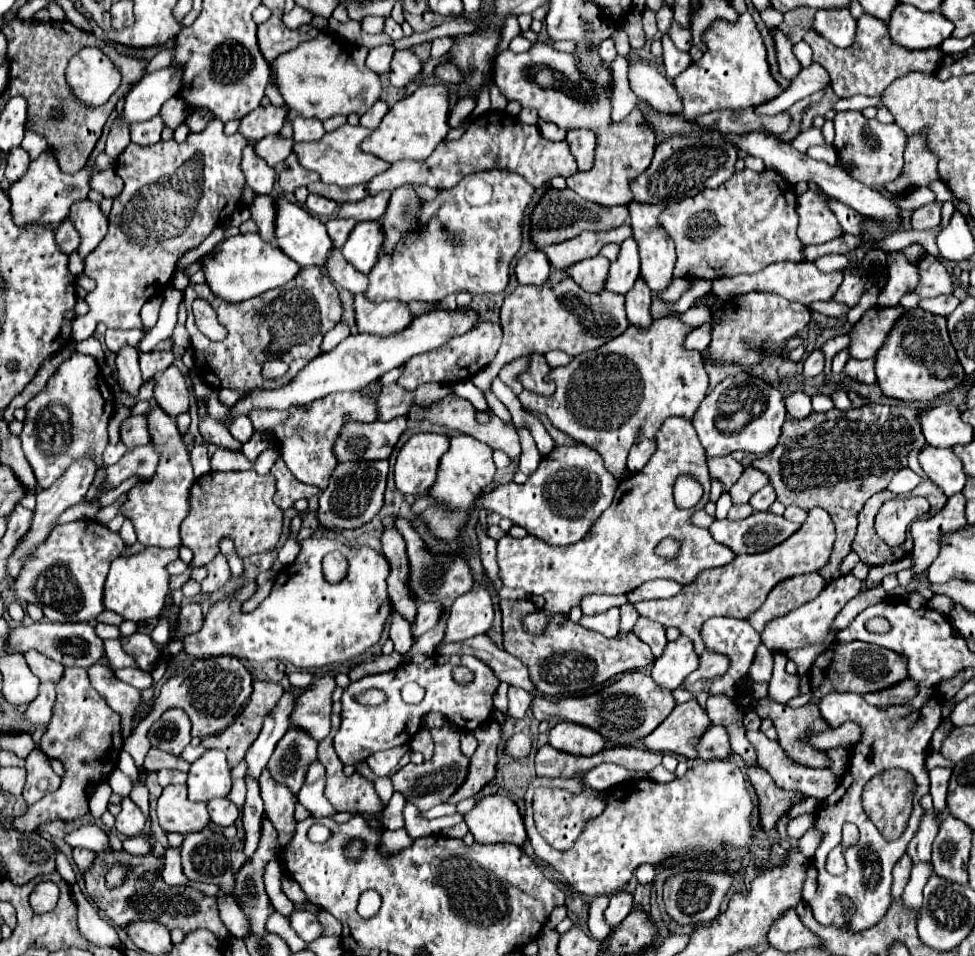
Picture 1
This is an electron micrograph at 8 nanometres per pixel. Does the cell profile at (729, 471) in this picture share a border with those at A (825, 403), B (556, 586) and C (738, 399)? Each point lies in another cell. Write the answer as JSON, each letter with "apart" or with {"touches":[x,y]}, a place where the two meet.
{"A":"apart","B":{"touches":[708,470]},"C":{"touches":[718,456]}}

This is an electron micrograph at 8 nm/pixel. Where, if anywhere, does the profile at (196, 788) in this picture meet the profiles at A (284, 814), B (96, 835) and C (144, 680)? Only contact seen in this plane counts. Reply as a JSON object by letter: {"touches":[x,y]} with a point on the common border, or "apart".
{"A":"apart","B":"apart","C":"apart"}

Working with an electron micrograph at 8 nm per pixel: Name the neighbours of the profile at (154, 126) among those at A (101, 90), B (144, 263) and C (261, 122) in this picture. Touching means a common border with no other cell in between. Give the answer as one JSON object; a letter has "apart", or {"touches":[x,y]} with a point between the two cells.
{"A":"apart","B":{"touches":[145,145]},"C":"apart"}

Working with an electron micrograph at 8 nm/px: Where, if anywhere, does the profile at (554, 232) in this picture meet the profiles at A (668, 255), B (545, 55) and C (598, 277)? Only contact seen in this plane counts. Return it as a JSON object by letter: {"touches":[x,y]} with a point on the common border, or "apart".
{"A":{"touches":[628,212]},"B":{"touches":[592,200]},"C":"apart"}

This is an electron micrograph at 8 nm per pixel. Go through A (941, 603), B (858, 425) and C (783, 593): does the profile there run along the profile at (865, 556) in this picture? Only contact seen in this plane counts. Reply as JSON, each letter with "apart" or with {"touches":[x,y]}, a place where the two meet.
{"A":"apart","B":{"touches":[857,515]},"C":"apart"}

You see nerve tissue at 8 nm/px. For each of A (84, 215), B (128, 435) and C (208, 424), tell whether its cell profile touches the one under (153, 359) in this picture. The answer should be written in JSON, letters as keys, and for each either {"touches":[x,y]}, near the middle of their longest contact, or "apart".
{"A":"apart","B":"apart","C":"apart"}

